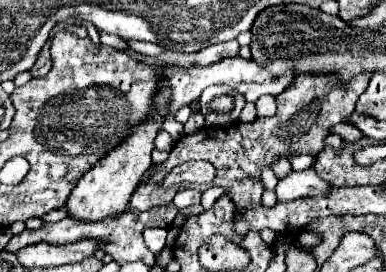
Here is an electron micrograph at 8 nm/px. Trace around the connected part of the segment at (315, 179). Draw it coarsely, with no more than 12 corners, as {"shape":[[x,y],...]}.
{"shape":[[314,167],[278,179],[276,197],[322,195],[330,185]]}

